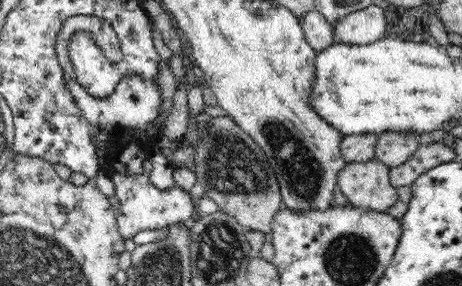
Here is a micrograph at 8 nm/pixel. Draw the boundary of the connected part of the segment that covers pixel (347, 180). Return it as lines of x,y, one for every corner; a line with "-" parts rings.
351,162
339,172
342,194
354,207
387,212
398,200
397,188
389,181
389,170
383,162

